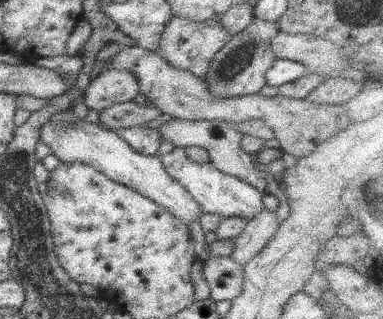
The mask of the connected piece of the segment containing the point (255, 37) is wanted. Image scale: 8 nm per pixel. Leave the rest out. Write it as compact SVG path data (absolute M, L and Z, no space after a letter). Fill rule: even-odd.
M255 17L245 31L232 35L231 41L216 53L210 62L210 71L206 72L204 80L209 85L213 97L234 98L259 93L267 84L266 72L277 59L274 51L270 49L272 44L269 39L276 36L278 31L278 23L258 20Z

